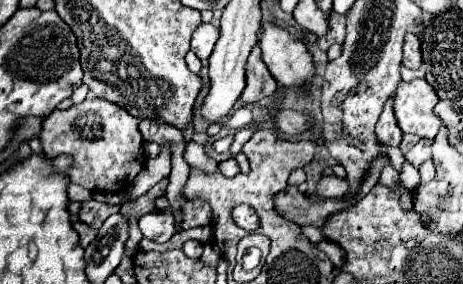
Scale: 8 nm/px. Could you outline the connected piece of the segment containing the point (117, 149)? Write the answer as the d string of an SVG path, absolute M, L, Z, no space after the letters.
M85 99L67 111L53 111L43 121L41 145L47 159L71 155L73 163L67 169L67 177L71 183L83 185L89 191L101 187L103 191L123 193L131 187L133 179L145 165L143 137L137 129L137 119L123 107L117 107L105 99Z

